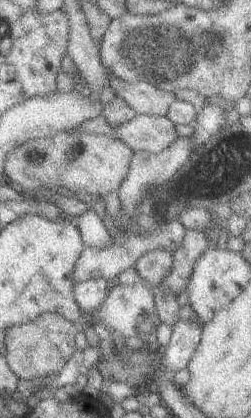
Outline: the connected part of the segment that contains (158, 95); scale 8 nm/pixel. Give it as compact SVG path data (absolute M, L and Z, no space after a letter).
M108 74L108 84L118 98L122 98L135 114L164 116L168 106L176 100L169 90L154 88L144 78L130 84L114 74Z

